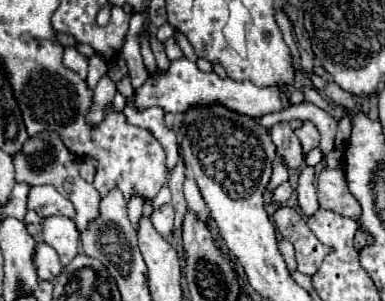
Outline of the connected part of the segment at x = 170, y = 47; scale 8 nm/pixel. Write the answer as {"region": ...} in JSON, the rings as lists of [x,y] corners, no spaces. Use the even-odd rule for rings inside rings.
{"region":[[[174,37],[168,39],[163,44],[164,44],[166,55],[170,61],[174,61],[176,59],[183,57],[183,53]]]}

